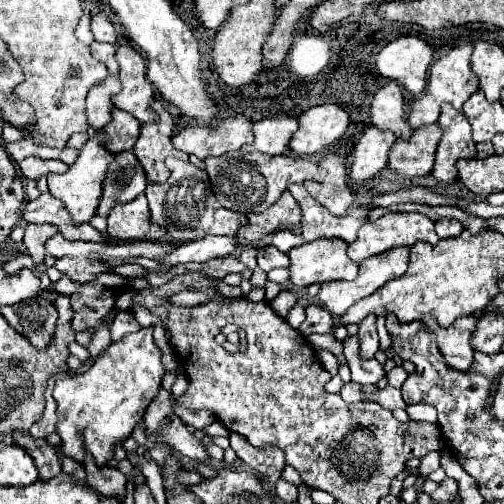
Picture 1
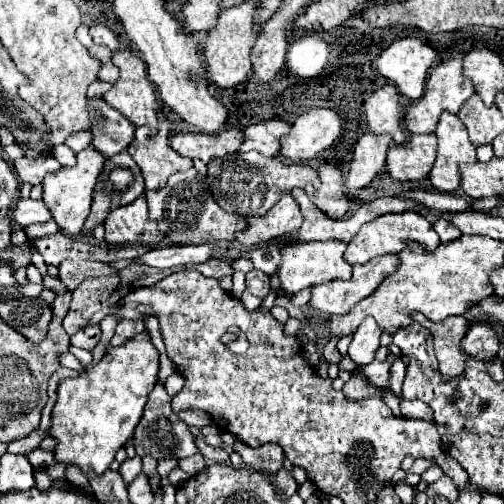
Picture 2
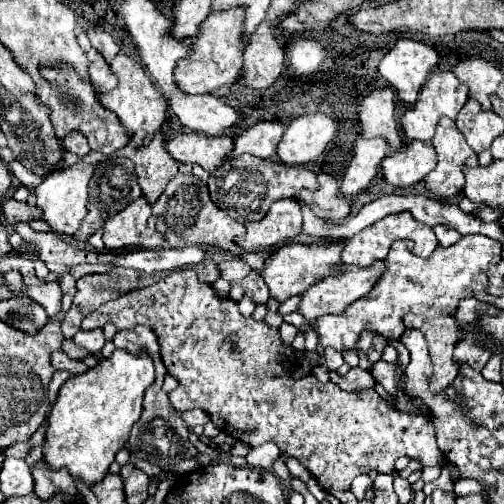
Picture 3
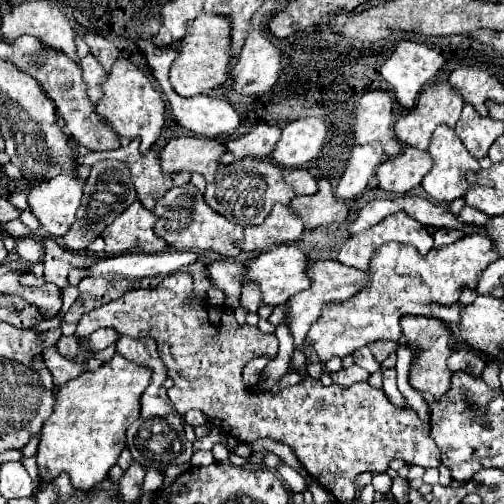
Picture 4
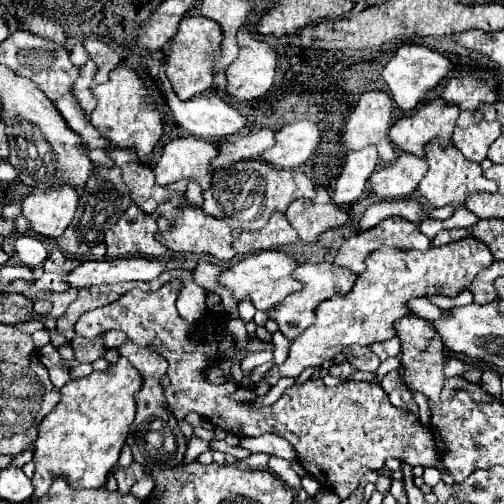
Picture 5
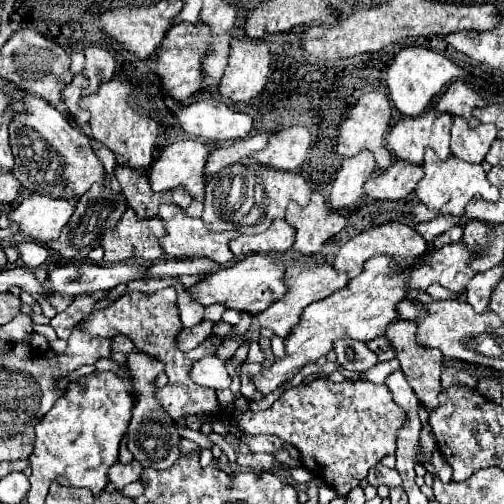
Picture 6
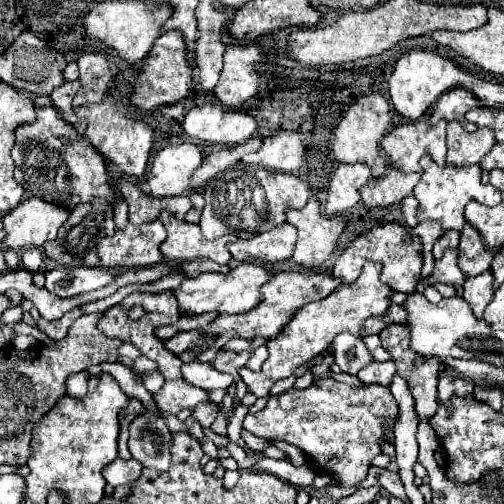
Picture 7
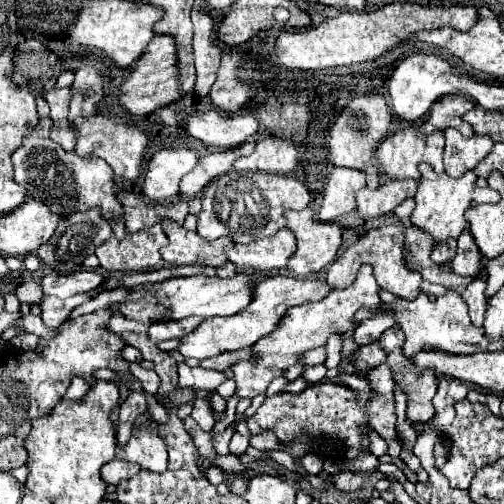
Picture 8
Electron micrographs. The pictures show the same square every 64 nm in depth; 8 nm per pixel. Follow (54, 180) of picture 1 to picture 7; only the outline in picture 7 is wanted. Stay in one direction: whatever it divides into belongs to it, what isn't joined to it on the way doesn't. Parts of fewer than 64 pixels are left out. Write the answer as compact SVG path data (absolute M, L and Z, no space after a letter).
M40 198L20 202L12 212L2 218L6 236L2 238L4 250L40 248L46 240L54 240L58 228L68 218L68 210L54 208Z

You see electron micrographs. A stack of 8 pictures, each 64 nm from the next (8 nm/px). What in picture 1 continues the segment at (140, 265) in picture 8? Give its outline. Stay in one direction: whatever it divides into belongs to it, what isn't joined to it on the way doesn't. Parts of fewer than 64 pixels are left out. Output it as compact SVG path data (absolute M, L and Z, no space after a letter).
M140 194L136 200L128 204L116 204L108 214L108 228L110 238L132 242L132 240L150 240L158 242L164 240L164 228L152 224L146 196Z

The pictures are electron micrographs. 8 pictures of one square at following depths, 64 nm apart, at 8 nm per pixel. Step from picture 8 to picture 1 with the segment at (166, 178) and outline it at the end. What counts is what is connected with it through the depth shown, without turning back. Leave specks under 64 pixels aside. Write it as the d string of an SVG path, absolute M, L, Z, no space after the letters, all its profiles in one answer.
M238 114L234 118L224 120L216 128L188 126L172 138L172 144L186 154L194 154L200 160L206 160L208 156L222 156L226 152L240 150L244 144L250 144L250 128L252 122Z

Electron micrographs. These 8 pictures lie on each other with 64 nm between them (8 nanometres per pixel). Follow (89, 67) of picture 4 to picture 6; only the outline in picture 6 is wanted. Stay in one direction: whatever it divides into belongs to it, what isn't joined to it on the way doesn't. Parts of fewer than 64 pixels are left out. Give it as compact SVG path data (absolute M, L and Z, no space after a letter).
M78 74L78 76L74 76L72 78L72 82L60 92L60 96L62 96L62 102L64 102L64 106L66 106L66 110L68 110L68 114L78 122L78 128L82 130L82 132L86 132L86 124L88 124L88 114L84 112L84 110L80 110L80 94L82 94L82 90L88 86L88 80L82 76L82 74Z

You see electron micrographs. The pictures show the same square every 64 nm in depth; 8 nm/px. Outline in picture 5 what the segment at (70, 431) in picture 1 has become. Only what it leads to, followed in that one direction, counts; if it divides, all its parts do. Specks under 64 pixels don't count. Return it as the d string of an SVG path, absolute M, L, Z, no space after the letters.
M122 356L116 364L110 364L110 366L112 368L108 368L104 372L92 372L90 376L70 380L60 390L62 398L56 404L56 408L40 422L34 458L32 458L32 462L36 466L36 472L32 478L32 486L34 486L32 500L40 500L44 496L44 492L48 492L52 480L60 478L60 476L64 476L72 488L102 488L106 484L110 470L118 464L120 448L126 440L128 428L132 424L132 416L136 414L134 392L140 390L142 380L140 380L140 374L132 368L132 364L128 364L128 360L124 360Z

